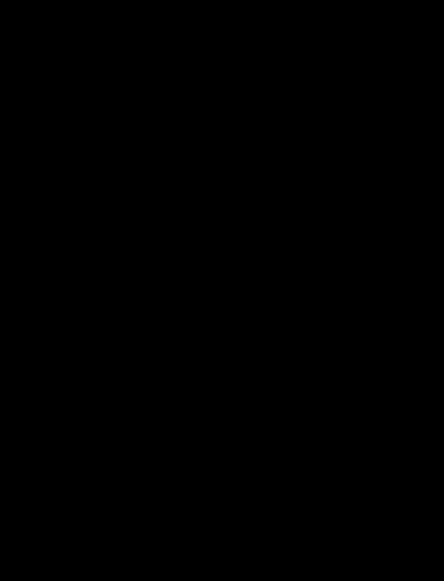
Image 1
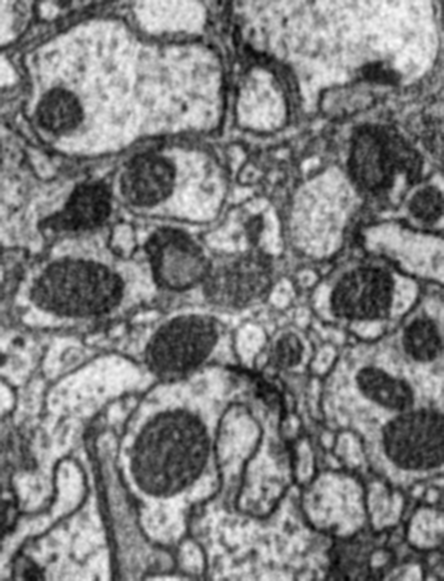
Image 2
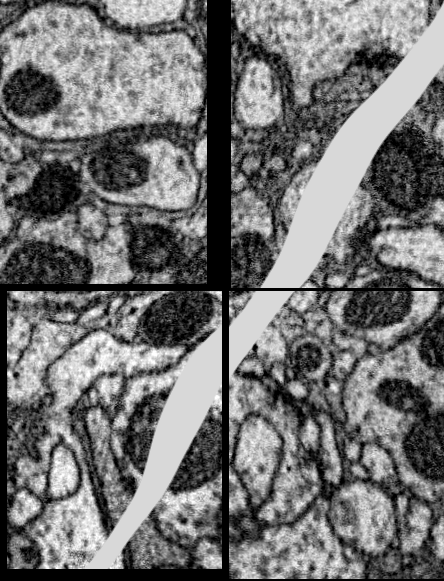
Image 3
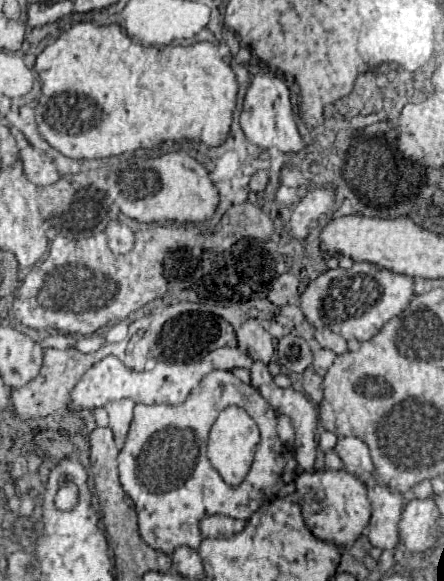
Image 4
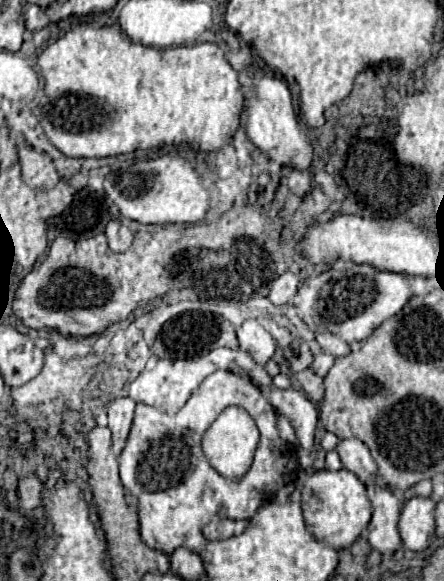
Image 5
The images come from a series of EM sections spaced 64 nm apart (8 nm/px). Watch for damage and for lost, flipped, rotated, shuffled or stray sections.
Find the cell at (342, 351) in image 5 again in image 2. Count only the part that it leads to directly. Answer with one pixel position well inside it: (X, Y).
(333, 334)

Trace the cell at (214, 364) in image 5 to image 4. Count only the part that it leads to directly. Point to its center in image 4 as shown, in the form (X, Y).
(108, 381)

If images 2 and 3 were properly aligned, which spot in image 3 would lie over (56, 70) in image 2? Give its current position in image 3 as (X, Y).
(20, 50)

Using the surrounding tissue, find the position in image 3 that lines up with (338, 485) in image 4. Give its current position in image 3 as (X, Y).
(366, 497)

